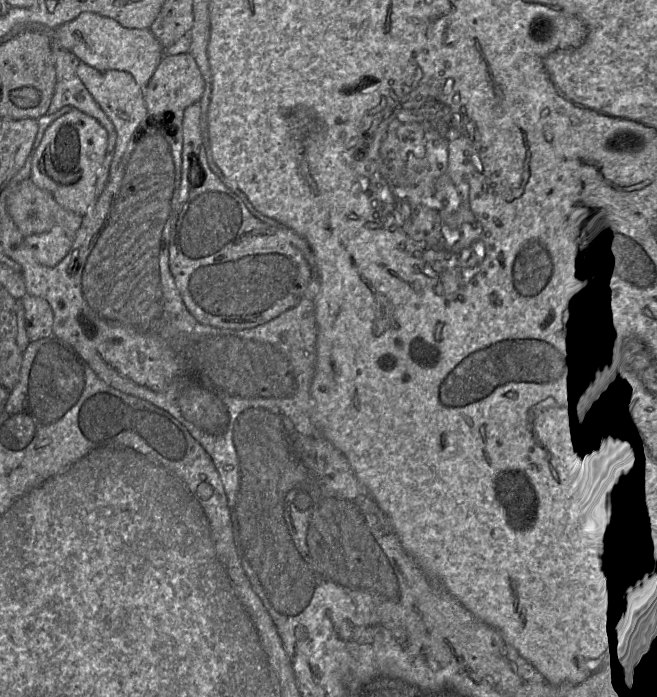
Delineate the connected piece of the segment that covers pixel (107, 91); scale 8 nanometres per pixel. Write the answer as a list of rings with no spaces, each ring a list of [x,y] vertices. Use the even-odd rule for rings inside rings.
[[[83,62],[77,67],[77,75],[115,128],[116,145],[110,165],[111,176],[117,169],[132,134],[146,116],[144,88],[136,83],[130,73],[120,70],[97,70]]]

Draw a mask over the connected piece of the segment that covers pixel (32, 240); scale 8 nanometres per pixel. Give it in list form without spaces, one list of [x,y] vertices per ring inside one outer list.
[[[56,226],[47,232],[25,237],[25,242],[40,264],[54,267],[68,253],[74,236]]]

